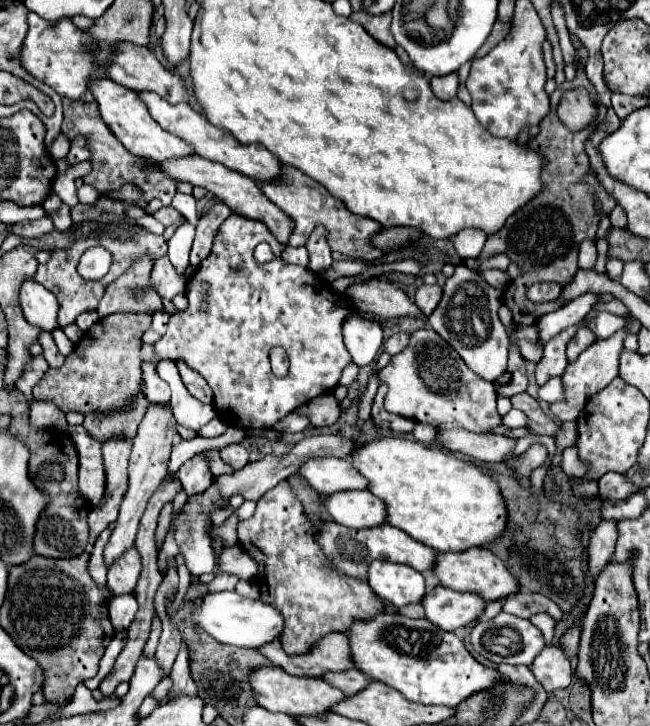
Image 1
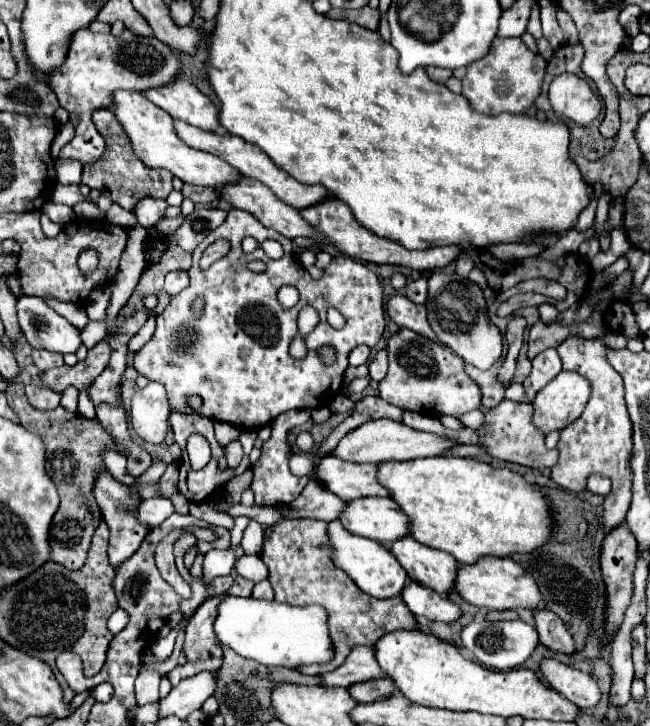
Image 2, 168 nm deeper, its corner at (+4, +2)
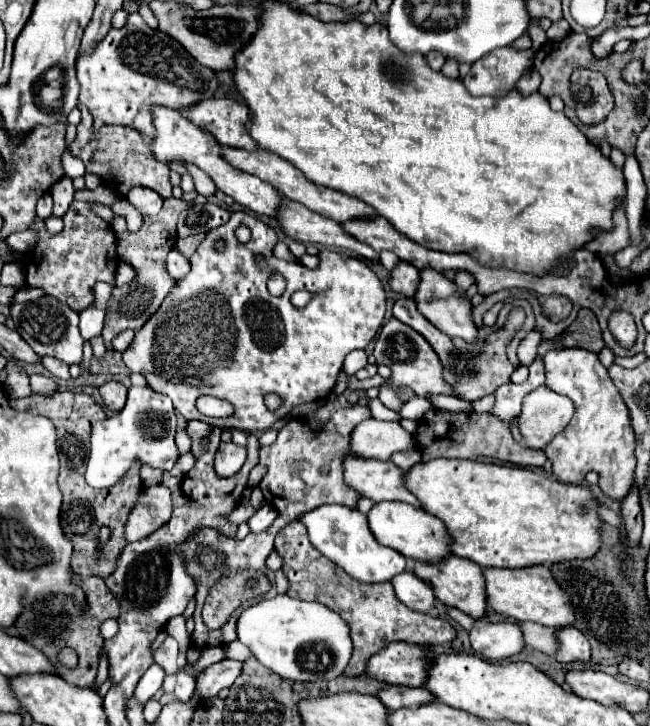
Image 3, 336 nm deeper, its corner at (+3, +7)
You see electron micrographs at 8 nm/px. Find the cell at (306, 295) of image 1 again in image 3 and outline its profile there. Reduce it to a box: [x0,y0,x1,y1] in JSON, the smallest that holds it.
[122,211,386,433]

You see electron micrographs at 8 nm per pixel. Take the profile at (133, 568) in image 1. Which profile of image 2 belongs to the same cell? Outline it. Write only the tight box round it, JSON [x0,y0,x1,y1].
[93,466,149,568]

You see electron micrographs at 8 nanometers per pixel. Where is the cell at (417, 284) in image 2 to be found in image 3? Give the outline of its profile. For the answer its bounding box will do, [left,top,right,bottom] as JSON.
[388,261,418,297]

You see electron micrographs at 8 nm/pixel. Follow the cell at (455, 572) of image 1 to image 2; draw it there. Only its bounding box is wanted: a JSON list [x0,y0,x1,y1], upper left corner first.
[455,556,541,610]

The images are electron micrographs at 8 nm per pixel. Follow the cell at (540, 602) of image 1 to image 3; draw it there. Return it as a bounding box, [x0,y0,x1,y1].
[556,627,590,663]

